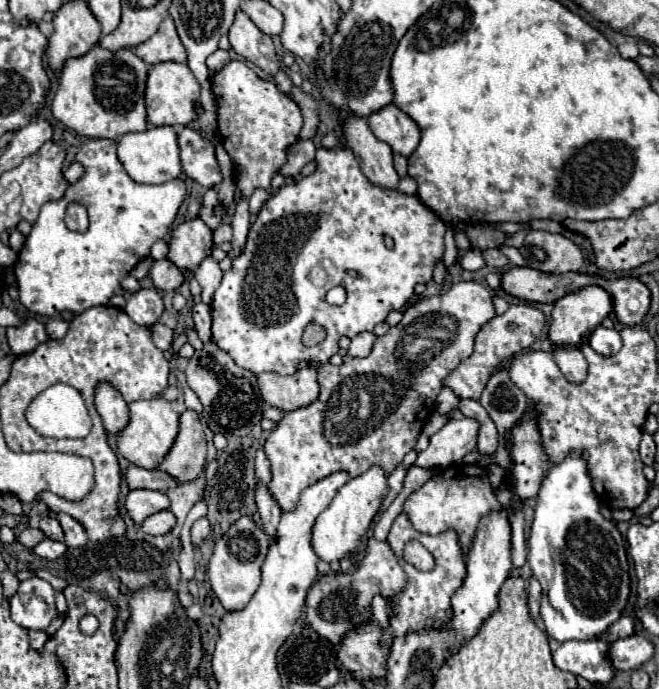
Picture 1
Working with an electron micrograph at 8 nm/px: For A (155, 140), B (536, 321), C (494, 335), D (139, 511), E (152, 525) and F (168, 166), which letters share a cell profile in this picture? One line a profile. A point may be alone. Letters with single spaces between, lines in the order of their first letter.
A F
B C
D
E

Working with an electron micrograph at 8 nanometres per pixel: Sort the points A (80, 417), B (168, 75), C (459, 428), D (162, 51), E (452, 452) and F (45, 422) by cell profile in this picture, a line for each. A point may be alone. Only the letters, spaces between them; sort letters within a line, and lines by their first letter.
A F
B
C E
D

